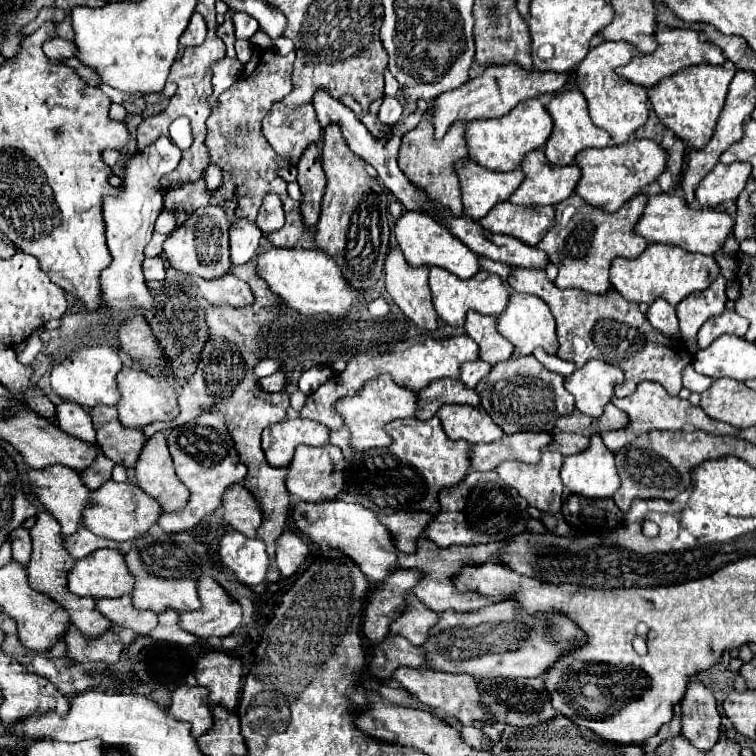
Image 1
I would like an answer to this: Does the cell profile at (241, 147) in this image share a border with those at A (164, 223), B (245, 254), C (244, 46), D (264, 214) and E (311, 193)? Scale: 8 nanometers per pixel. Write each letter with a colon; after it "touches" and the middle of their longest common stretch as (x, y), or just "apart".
A: touches (175, 215)
B: touches (243, 219)
C: touches (249, 57)
D: touches (282, 207)
E: touches (301, 216)

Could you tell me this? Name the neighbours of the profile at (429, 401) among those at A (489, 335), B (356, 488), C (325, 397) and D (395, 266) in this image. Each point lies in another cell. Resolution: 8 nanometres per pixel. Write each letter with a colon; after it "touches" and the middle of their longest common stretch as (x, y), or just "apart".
A: apart
B: touches (424, 419)
C: touches (438, 378)
D: apart

